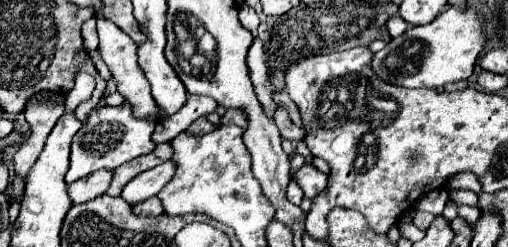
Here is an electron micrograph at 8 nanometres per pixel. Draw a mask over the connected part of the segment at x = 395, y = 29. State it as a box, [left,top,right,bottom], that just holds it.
[387,16,409,38]

